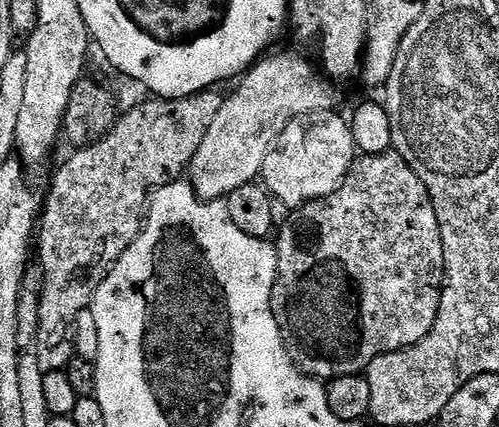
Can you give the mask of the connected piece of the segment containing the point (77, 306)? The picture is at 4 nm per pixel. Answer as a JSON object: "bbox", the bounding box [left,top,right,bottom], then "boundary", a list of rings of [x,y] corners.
{"bbox":[36,90,223,371],"boundary":[[[217,90],[202,91],[198,95],[189,95],[183,99],[160,99],[157,97],[147,98],[147,103],[138,103],[131,111],[123,110],[118,116],[118,121],[114,128],[103,139],[96,140],[90,146],[75,150],[70,160],[59,169],[54,175],[54,180],[50,183],[50,196],[45,196],[44,206],[40,212],[40,232],[36,239],[36,259],[42,262],[42,271],[40,270],[40,305],[38,312],[40,313],[40,325],[44,331],[39,332],[38,352],[40,353],[40,365],[43,371],[61,371],[69,368],[70,358],[73,357],[74,351],[70,347],[56,347],[55,341],[63,335],[64,331],[73,323],[74,319],[78,319],[89,308],[94,301],[96,289],[100,289],[100,285],[108,277],[108,273],[116,265],[116,261],[121,255],[127,251],[132,245],[132,241],[138,239],[138,234],[142,232],[144,220],[150,202],[150,196],[157,191],[159,187],[168,185],[169,183],[177,183],[187,174],[192,157],[196,157],[196,149],[200,149],[200,145],[204,145],[204,136],[207,135],[208,129],[212,126],[212,121],[216,117],[216,113],[220,113],[220,105],[223,96],[217,95]]]}

